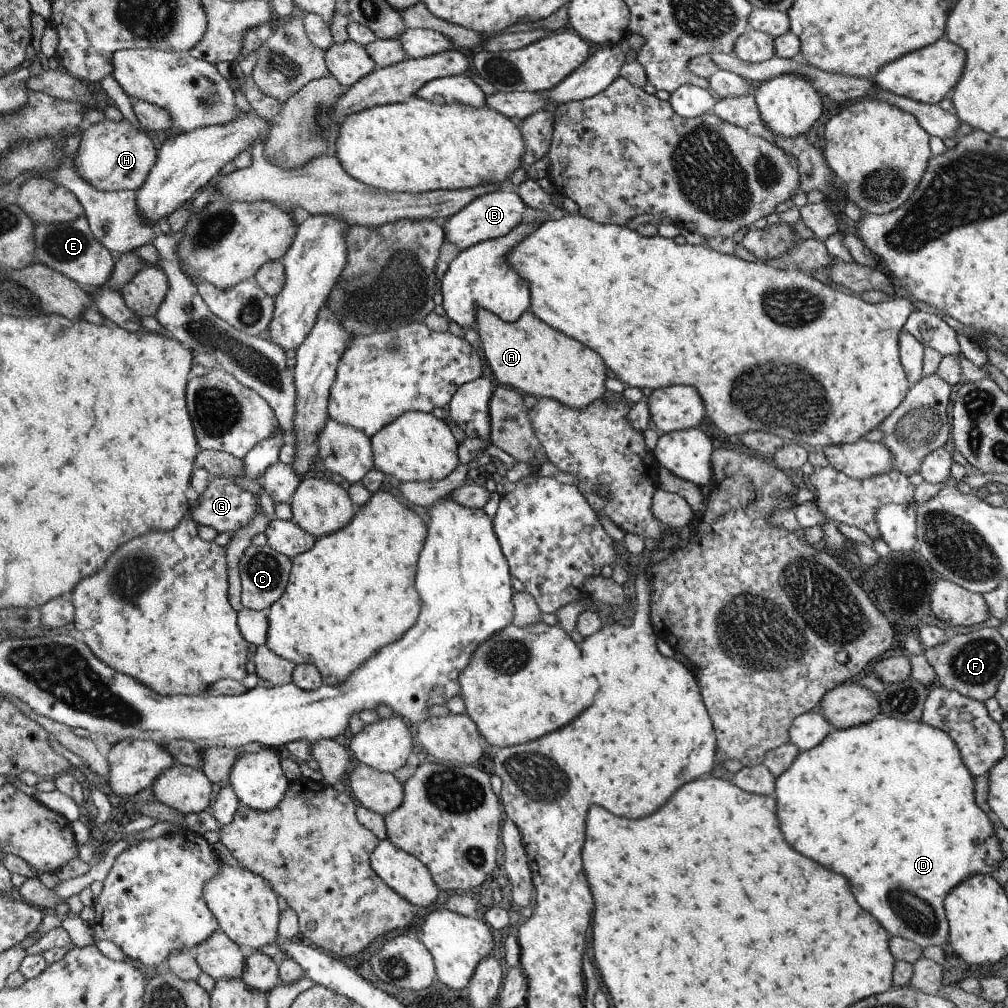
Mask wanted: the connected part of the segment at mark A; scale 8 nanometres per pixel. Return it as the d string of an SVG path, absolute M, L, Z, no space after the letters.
M478 307L473 328L480 336L480 354L486 358L490 370L500 384L522 390L536 399L551 398L575 409L591 405L596 399L603 397L607 377L602 358L594 350L576 342L574 338L568 338L560 334L558 330L552 330L552 326L546 326L544 322L540 322L540 318L536 318L532 312L524 312L516 322L511 323L497 317L491 310Z

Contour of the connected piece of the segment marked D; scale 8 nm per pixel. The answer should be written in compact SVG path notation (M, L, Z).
M878 716L876 719L847 729L835 729L827 734L815 747L800 751L789 767L775 777L774 798L776 801L776 816L780 830L786 842L800 854L812 858L824 868L844 874L850 882L850 890L856 896L856 902L870 912L886 932L892 937L902 937L915 942L921 949L932 945L941 946L949 939L949 922L945 913L945 896L960 881L975 874L996 873L1003 858L1001 844L997 839L994 822L975 801L975 781L971 772L962 760L957 744L939 728L920 721L909 723L905 720Z

